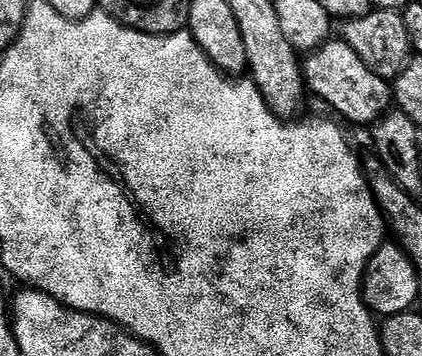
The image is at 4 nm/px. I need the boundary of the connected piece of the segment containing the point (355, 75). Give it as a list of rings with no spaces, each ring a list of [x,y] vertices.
[[[330,39],[312,50],[304,58],[303,72],[308,92],[312,96],[314,93],[319,100],[326,101],[338,113],[336,116],[342,122],[350,121],[353,125],[372,126],[380,117],[390,112],[394,104],[390,82],[375,75],[375,71],[371,71],[371,67],[363,63],[363,59],[344,39]]]

